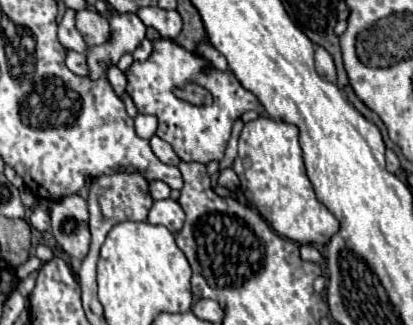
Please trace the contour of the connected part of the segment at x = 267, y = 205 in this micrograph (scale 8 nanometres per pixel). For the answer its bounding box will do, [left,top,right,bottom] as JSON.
[232,117,340,245]

